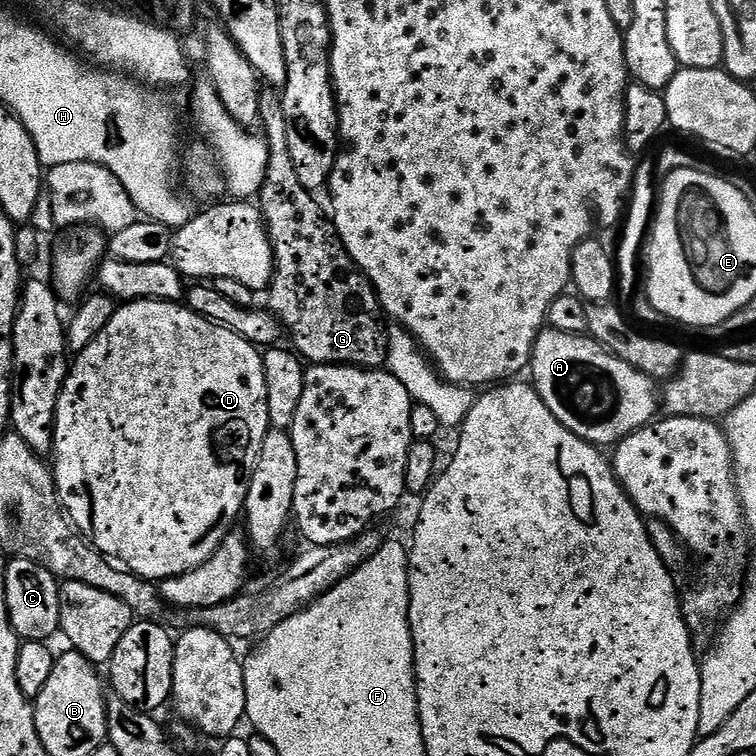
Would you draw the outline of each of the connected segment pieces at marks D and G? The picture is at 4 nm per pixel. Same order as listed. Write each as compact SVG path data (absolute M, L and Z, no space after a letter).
M129 300L117 307L114 318L106 322L106 330L102 330L102 334L98 334L98 338L94 338L94 342L90 342L90 346L86 346L86 350L71 361L58 398L52 435L50 456L56 461L51 461L50 467L56 480L56 495L68 519L103 556L119 562L127 571L144 580L169 580L205 564L220 549L220 543L228 537L228 533L233 531L235 524L232 523L241 519L244 500L248 497L248 483L269 427L264 357L257 345L226 326L202 318L183 303Z
M271 86L261 87L260 90L260 124L262 135L268 141L269 154L266 178L258 193L258 207L266 214L272 251L276 253L276 271L266 292L267 311L280 320L287 335L288 332L292 335L291 347L309 365L350 364L357 368L383 369L388 358L389 329L384 328L386 313L380 307L380 299L372 289L371 282L350 258L346 246L336 233L336 225L332 223L329 213L325 209L323 212L316 201L317 197L308 192L306 186L302 186L286 142L284 102L281 93Z

